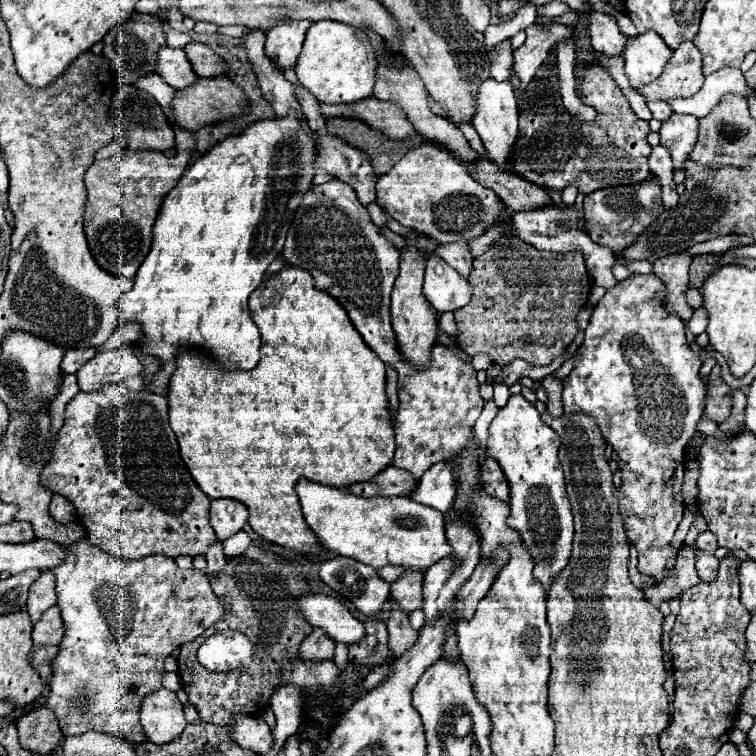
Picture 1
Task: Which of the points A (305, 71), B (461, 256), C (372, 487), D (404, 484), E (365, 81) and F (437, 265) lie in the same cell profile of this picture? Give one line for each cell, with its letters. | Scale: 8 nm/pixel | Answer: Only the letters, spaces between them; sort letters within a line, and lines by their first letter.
A E
B
C D
F

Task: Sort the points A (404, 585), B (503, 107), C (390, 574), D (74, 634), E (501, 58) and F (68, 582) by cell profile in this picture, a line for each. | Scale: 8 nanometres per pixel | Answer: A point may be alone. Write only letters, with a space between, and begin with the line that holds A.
A
B
C
D F
E

